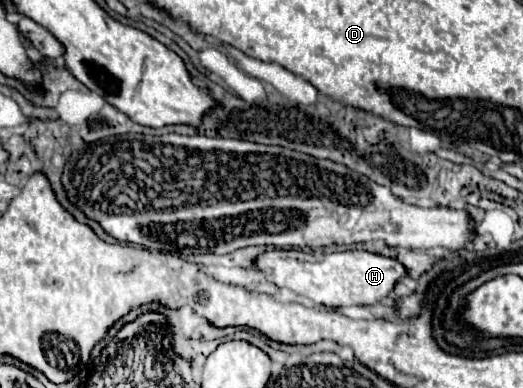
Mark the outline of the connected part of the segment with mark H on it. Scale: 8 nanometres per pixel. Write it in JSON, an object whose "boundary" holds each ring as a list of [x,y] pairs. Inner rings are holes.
{"boundary":[[[271,250],[271,252],[263,252],[255,264],[257,270],[265,272],[267,280],[275,282],[279,288],[289,288],[295,294],[301,294],[309,300],[313,300],[315,304],[327,304],[327,306],[355,306],[355,304],[377,304],[381,300],[385,300],[395,284],[407,274],[407,268],[395,260],[395,258],[387,258],[381,254],[373,254],[373,252],[359,252],[359,250],[347,250],[347,252],[331,252],[331,256],[327,254],[307,254],[301,250]]]}

